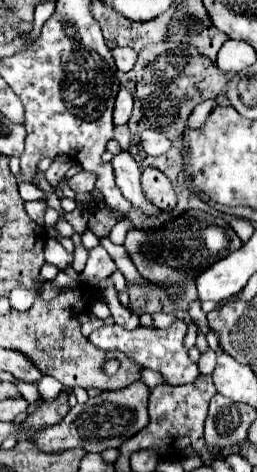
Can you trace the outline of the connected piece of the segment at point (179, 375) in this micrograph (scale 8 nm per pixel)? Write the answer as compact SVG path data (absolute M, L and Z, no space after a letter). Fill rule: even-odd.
M176 320L172 326L168 326L164 330L144 328L144 326L138 326L134 330L124 330L122 326L112 324L112 326L100 326L98 330L94 330L88 336L88 340L104 351L119 350L128 358L132 358L134 362L138 362L142 368L168 370L168 384L170 386L180 386L180 384L194 382L200 376L198 364L190 360L188 350L184 348L186 330L188 330L188 326L186 326L184 320Z

